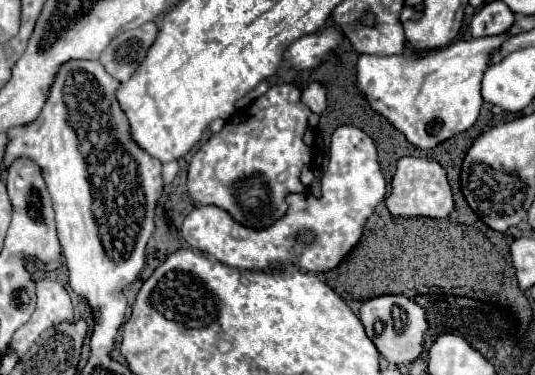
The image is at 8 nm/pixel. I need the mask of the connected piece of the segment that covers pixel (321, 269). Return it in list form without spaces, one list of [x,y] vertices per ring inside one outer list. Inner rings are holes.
[[[338,127],[332,135],[330,143],[330,163],[322,177],[322,197],[314,197],[312,191],[302,193],[288,193],[286,203],[288,211],[272,225],[264,229],[256,227],[244,227],[230,213],[224,209],[218,209],[216,205],[204,205],[196,207],[186,215],[180,233],[186,239],[186,243],[192,249],[198,249],[206,255],[212,255],[220,263],[234,267],[234,269],[248,269],[248,271],[274,271],[280,269],[284,263],[298,265],[302,271],[312,273],[328,273],[330,269],[336,269],[342,259],[354,249],[354,245],[360,241],[364,233],[366,219],[374,213],[376,205],[384,199],[386,193],[386,181],[382,177],[380,165],[378,165],[378,153],[374,141],[358,127]]]

